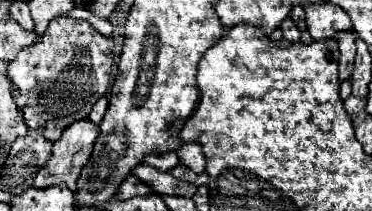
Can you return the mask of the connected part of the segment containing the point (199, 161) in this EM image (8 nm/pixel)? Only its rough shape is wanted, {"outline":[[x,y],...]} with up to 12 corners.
{"outline":[[186,143],[178,149],[180,165],[204,173],[202,147]]}

